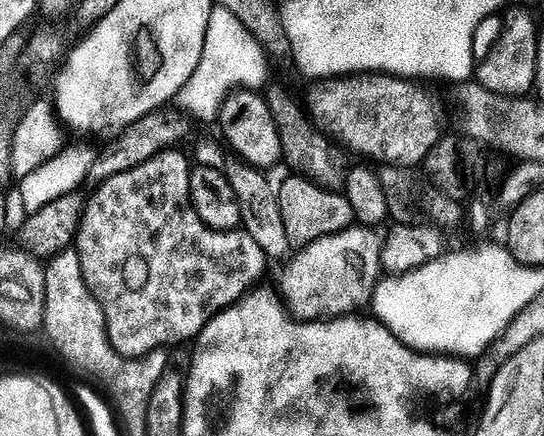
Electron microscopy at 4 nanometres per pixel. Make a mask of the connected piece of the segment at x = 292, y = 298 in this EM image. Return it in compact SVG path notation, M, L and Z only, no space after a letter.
M354 225L343 233L327 236L317 243L300 248L289 260L281 279L281 297L287 313L296 321L334 320L356 314L374 296L382 268L383 239L374 228Z

